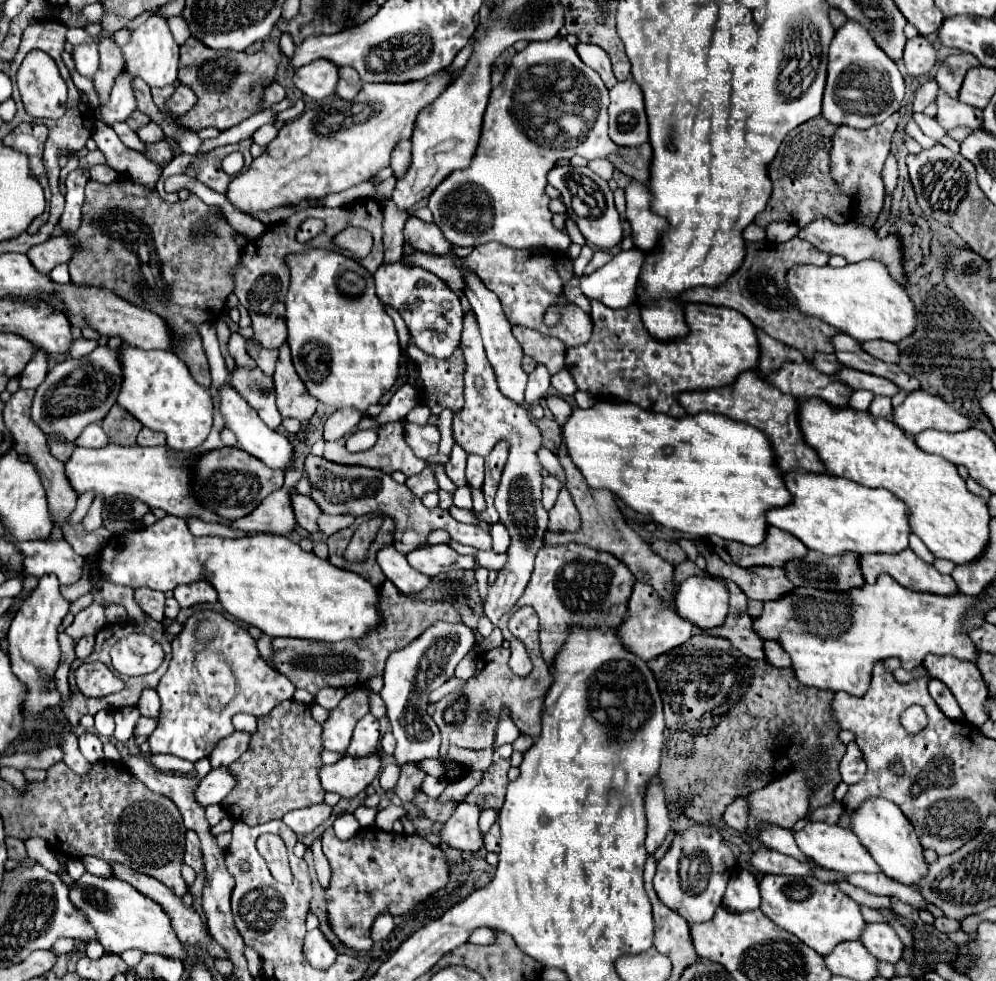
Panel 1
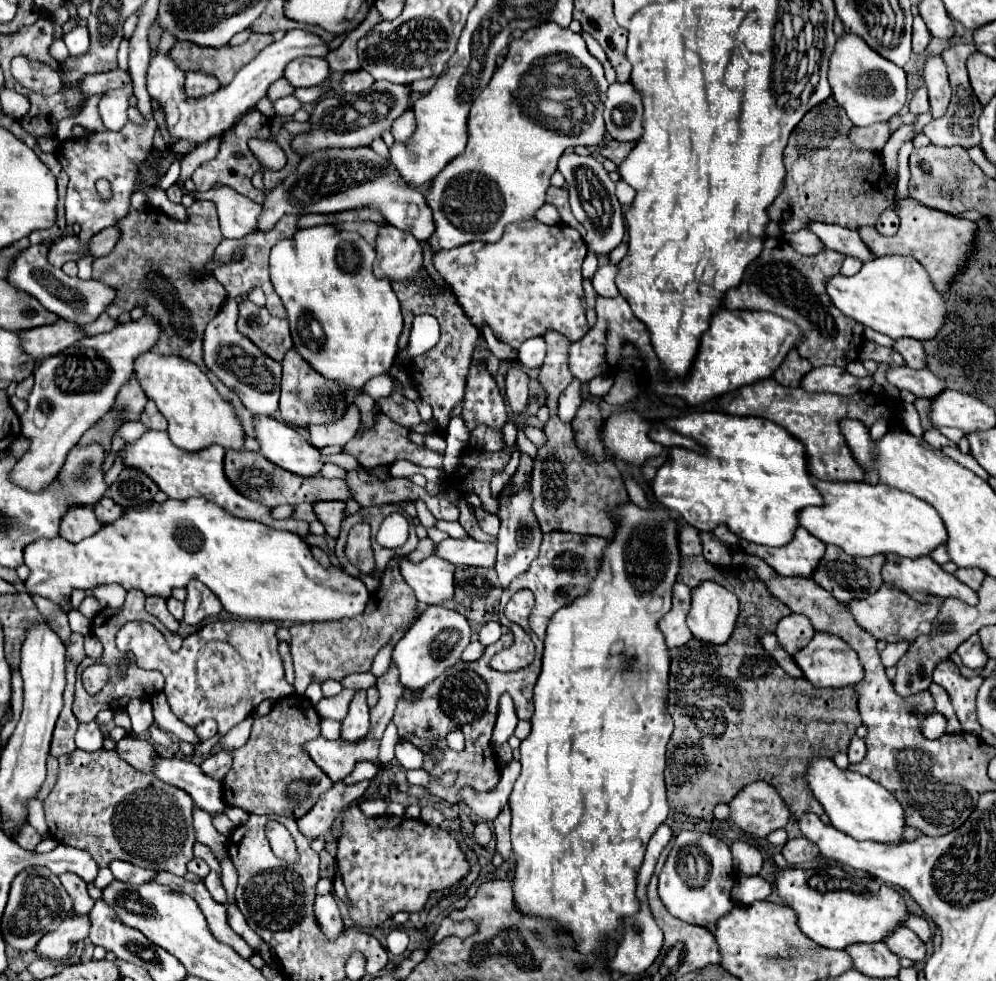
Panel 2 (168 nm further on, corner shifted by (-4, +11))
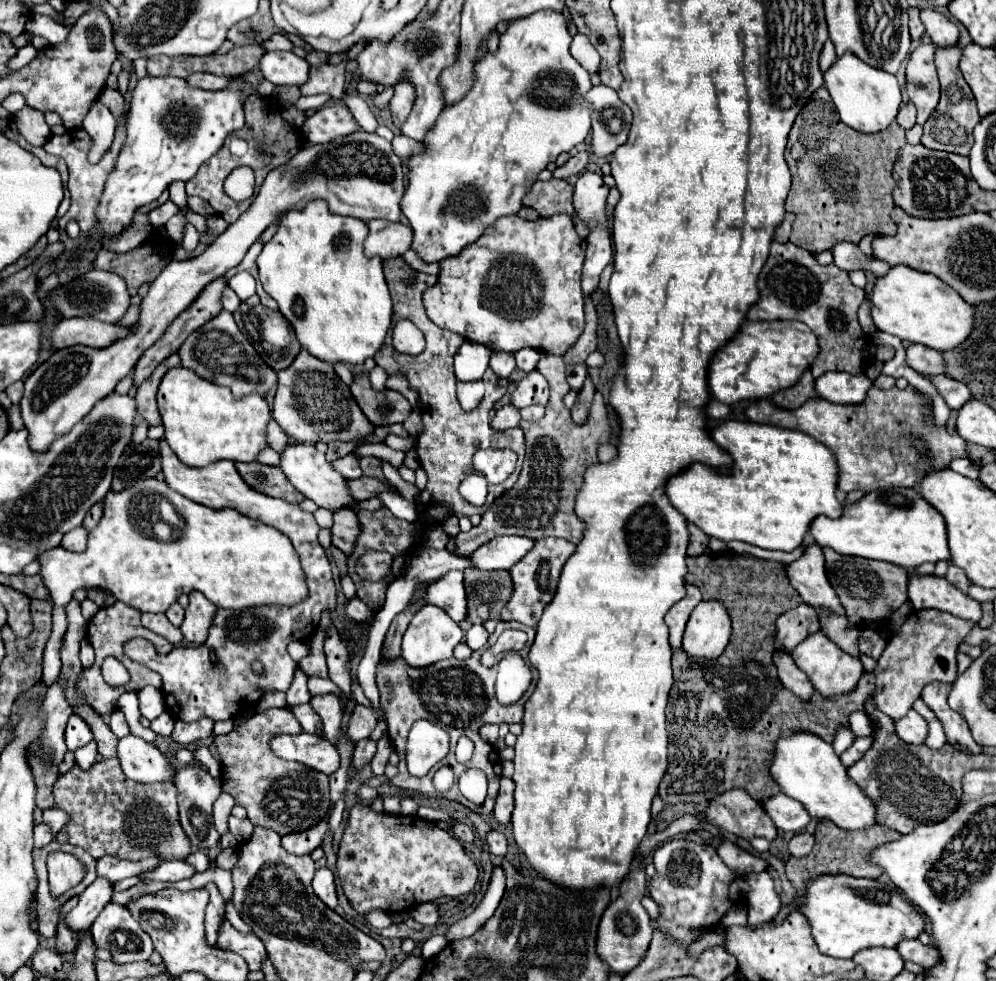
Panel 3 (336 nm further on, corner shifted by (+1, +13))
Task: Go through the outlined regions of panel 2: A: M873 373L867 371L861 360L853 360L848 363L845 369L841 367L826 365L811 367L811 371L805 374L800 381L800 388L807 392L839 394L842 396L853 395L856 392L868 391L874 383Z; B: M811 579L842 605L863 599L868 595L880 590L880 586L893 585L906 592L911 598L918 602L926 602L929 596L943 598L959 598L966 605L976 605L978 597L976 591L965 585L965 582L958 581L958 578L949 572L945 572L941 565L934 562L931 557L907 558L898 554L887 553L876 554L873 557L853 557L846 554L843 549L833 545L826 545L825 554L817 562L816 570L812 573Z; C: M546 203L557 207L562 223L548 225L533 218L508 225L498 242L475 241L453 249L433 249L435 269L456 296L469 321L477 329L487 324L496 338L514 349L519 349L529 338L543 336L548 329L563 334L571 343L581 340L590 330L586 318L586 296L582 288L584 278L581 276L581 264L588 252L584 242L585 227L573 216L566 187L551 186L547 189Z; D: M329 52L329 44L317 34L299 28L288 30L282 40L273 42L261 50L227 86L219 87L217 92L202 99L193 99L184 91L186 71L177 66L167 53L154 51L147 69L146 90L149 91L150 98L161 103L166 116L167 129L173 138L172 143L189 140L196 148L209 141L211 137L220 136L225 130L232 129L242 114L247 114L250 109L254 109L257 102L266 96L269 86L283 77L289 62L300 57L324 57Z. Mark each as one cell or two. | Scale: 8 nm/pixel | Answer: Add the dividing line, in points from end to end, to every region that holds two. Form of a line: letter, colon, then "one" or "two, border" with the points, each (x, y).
A: two, border (844, 369), (858, 377), (872, 376)
B: two, border (886, 555), (882, 568), (879, 571), (879, 575), (885, 583)
C: two, border (561, 223), (573, 227), (583, 237)
D: one

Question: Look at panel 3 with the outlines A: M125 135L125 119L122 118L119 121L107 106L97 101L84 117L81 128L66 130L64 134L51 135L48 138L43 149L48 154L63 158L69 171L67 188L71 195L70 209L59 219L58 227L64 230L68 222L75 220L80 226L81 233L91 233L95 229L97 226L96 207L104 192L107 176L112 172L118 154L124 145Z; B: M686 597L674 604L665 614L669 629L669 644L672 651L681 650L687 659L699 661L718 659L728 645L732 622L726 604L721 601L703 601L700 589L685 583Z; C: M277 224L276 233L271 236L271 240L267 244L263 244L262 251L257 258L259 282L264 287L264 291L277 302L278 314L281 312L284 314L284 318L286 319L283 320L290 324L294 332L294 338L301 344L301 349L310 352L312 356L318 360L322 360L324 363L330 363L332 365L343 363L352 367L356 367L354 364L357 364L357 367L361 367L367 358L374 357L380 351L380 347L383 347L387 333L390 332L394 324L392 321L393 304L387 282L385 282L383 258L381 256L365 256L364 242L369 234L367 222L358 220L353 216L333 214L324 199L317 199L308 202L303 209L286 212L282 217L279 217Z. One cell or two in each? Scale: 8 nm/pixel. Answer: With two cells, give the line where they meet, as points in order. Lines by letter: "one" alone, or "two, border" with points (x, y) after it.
A: two, border (119, 121), (114, 130), (111, 146), (95, 164), (86, 157), (91, 142), (82, 127)
B: two, border (702, 601), (690, 612), (689, 618), (685, 623), (681, 649)
C: one

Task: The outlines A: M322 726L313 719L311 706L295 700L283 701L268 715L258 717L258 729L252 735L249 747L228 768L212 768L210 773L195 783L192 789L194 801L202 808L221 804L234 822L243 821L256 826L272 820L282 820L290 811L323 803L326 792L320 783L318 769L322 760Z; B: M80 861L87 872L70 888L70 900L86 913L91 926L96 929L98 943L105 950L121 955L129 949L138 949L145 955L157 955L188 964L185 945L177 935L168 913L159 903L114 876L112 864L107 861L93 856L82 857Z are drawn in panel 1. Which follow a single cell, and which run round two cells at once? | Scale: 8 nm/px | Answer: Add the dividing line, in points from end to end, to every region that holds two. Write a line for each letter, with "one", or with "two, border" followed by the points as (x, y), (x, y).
A: two, border (228, 767), (228, 771), (234, 778), (235, 784), (219, 803)
B: two, border (87, 872), (103, 877), (114, 876)

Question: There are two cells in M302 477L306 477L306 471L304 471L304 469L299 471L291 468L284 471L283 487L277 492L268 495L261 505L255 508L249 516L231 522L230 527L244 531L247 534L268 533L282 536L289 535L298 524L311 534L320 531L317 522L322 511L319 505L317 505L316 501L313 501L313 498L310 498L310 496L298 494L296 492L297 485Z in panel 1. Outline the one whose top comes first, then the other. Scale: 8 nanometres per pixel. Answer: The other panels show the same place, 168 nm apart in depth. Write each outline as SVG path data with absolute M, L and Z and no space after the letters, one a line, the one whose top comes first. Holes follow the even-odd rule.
M291 468L284 471L283 487L268 495L249 516L231 522L230 527L247 534L289 535L298 525L296 513L292 507L292 496L302 477L306 477L304 469L299 471Z
M294 492L292 496L292 507L296 513L299 526L311 534L320 531L317 522L322 511L316 501L313 501L313 498Z

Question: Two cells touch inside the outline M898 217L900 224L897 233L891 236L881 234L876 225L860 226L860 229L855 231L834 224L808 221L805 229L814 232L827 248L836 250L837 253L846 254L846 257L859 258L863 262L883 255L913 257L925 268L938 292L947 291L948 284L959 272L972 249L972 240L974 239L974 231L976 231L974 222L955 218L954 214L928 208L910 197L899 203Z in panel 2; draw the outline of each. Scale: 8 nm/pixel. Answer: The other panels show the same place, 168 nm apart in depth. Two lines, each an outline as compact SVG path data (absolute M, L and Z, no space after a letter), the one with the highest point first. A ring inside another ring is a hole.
M908 197L898 206L900 224L896 234L885 236L876 225L860 226L857 233L875 257L883 255L901 255L915 258L925 268L933 286L938 292L947 291L948 284L959 272L972 249L972 240L976 226L967 219L954 217L954 214L928 208Z
M817 221L806 222L805 229L814 232L824 246L846 257L856 257L863 262L876 258L855 230Z

